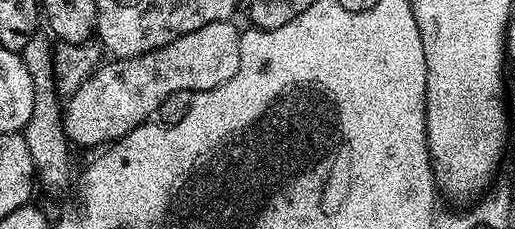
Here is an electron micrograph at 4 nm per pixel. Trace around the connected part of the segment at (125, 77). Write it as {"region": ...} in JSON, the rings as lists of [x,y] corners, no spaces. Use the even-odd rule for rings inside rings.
{"region":[[[235,21],[215,22],[206,24],[206,28],[198,28],[194,32],[188,32],[186,36],[174,39],[157,50],[151,50],[146,54],[140,54],[137,58],[116,58],[101,65],[96,73],[71,95],[72,107],[68,110],[68,119],[62,122],[62,129],[73,143],[78,142],[82,146],[103,147],[105,144],[117,142],[125,138],[135,126],[145,125],[148,118],[159,111],[162,100],[166,96],[174,96],[174,92],[193,92],[218,88],[226,84],[238,72],[240,67],[240,52],[242,49],[242,37],[236,31]]]}

